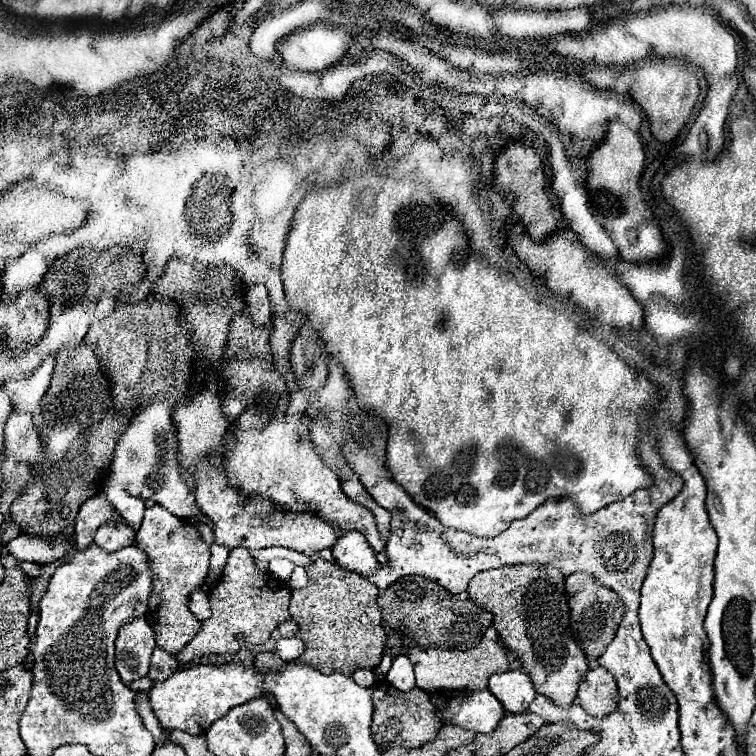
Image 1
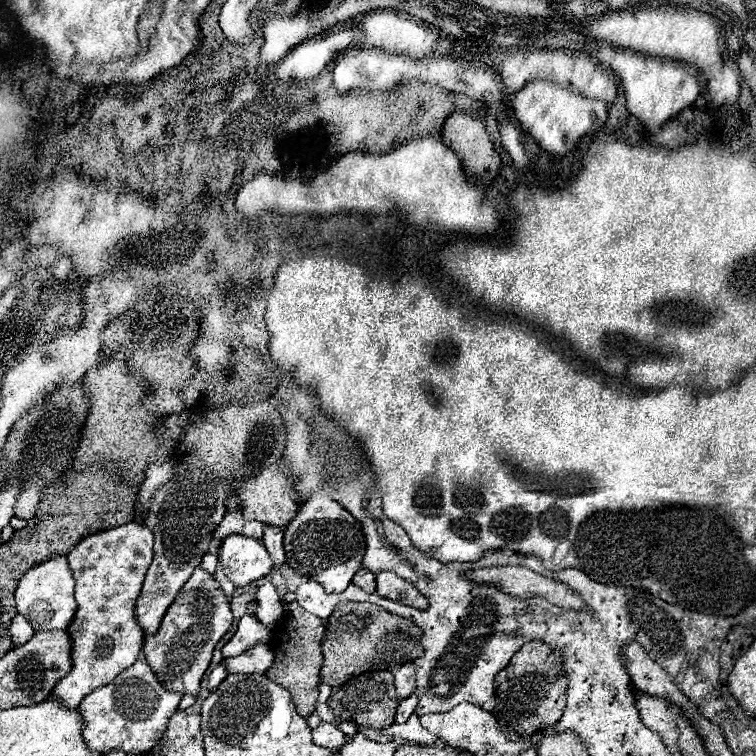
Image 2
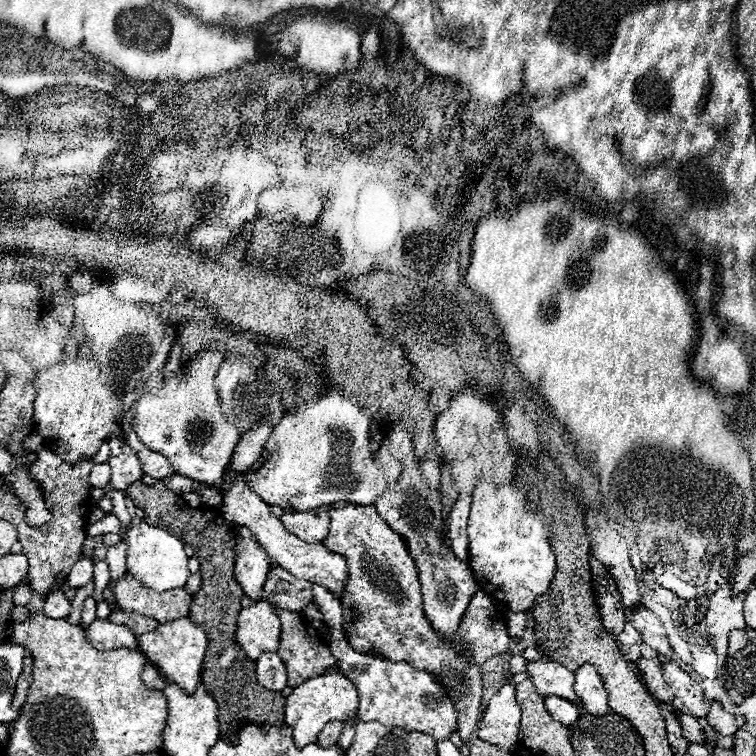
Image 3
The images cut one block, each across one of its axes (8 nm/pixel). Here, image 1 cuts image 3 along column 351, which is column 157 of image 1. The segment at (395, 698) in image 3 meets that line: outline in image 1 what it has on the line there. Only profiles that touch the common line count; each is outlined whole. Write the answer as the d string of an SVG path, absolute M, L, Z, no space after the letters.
M156 648L154 654L152 654L152 662L150 662L150 678L156 682L156 680L166 680L170 678L178 668L178 662L174 660L172 654Z

